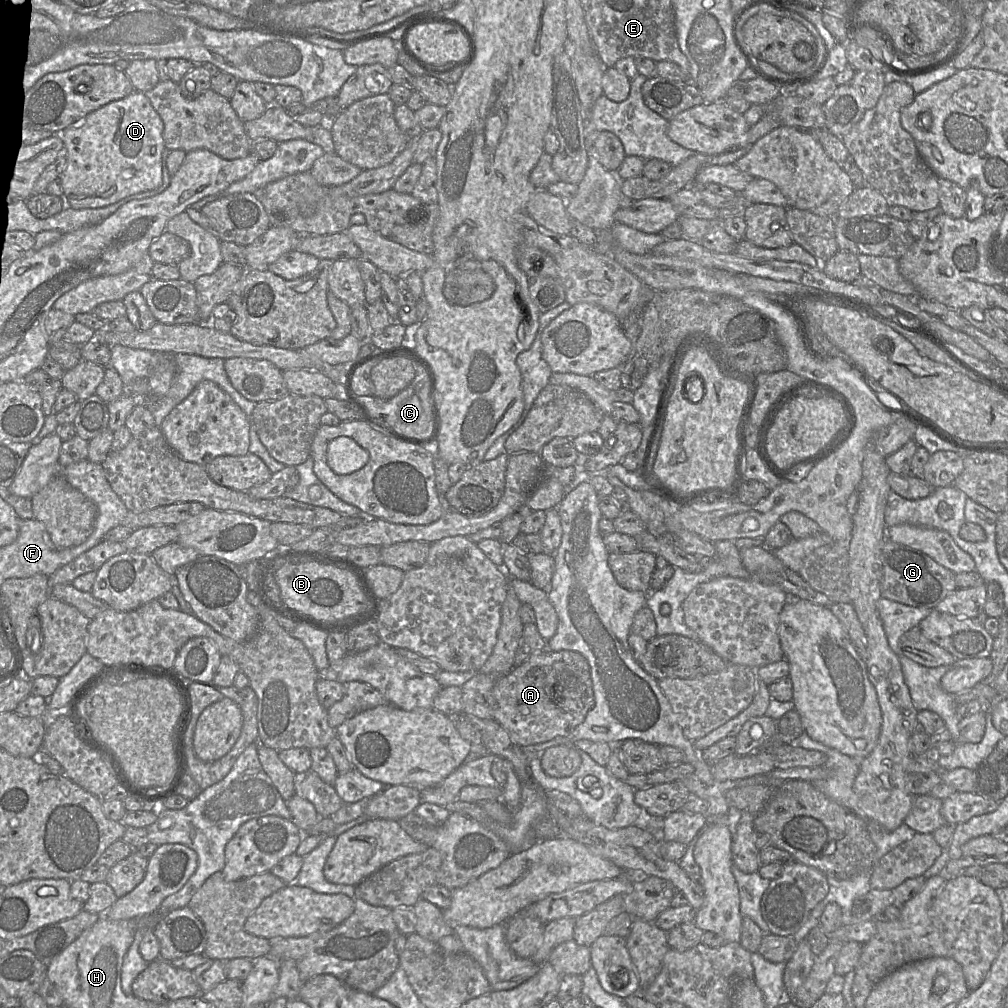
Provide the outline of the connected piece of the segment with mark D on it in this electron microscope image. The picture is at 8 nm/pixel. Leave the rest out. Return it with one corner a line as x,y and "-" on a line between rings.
134,90
61,132
67,164
60,174
63,197
73,209
101,208
162,184
164,124
145,93

